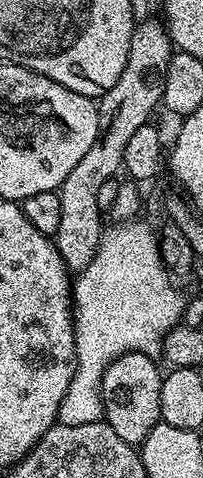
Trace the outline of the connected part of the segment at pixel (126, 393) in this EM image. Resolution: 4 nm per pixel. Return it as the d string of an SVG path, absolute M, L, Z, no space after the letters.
M133 350L129 354L119 356L103 372L101 377L101 403L105 406L103 420L122 440L133 447L140 447L142 440L161 421L161 405L159 392L161 391L162 371L157 371L154 359L140 350Z

